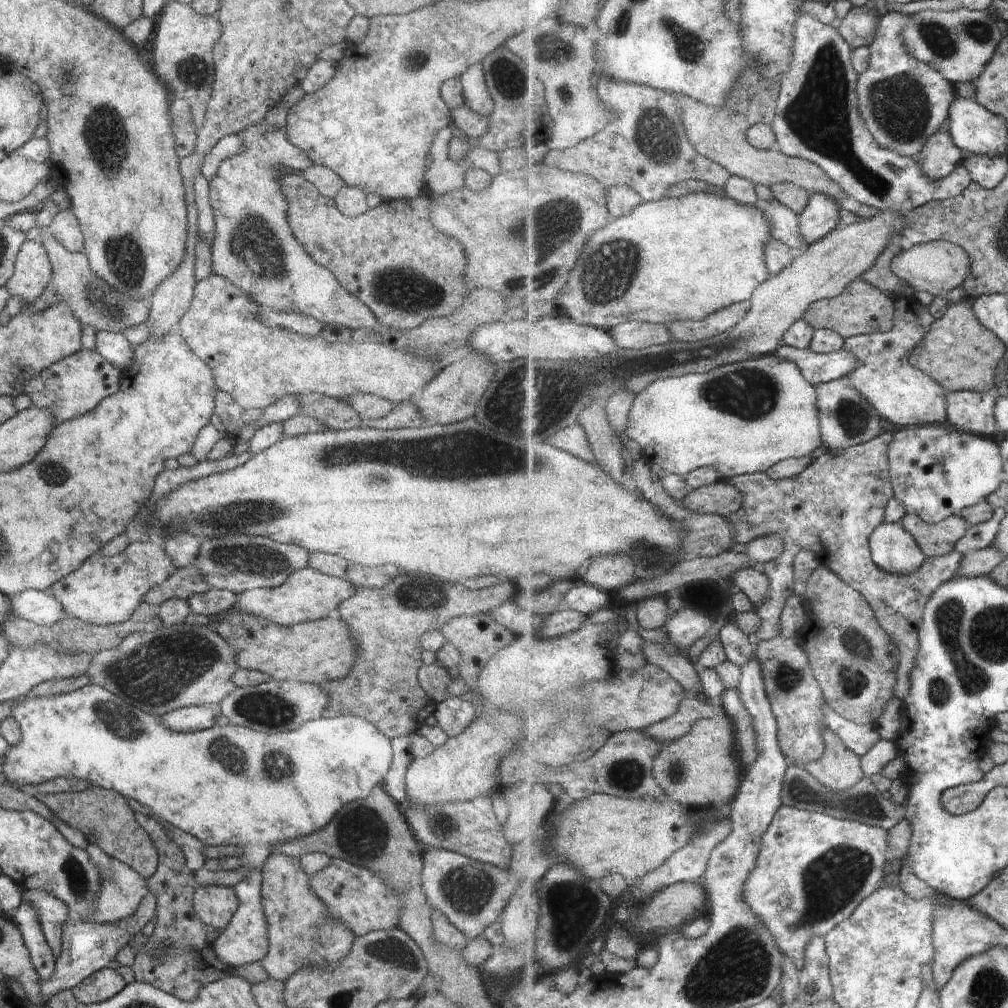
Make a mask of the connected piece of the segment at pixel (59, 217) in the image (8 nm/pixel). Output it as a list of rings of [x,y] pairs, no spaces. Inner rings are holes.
[[[70,209],[59,211],[48,228],[42,229],[44,234],[50,234],[58,240],[58,244],[72,253],[83,253],[84,238],[78,225],[78,220]]]

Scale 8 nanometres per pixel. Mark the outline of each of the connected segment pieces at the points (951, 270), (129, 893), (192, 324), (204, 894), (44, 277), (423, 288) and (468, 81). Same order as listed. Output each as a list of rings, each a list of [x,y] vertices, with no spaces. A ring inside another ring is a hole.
[[[938,240],[906,247],[894,260],[893,270],[898,278],[916,288],[916,291],[927,291],[935,297],[949,298],[952,290],[964,286],[969,281],[973,262],[962,246]]]
[[[89,844],[84,850],[88,854],[90,862],[96,866],[100,878],[102,878],[102,886],[100,886],[100,892],[96,896],[96,902],[94,902],[94,912],[90,914],[88,922],[116,924],[116,922],[132,918],[136,914],[142,898],[149,892],[146,879],[142,878],[138,872],[134,872],[130,866],[126,866],[126,864],[122,864],[122,862],[102,852],[94,844]]]
[[[212,273],[194,288],[192,303],[182,316],[177,330],[192,353],[212,372],[218,391],[230,394],[243,410],[264,410],[288,395],[319,393],[344,400],[356,394],[374,394],[396,404],[409,400],[413,393],[425,386],[445,367],[448,361],[426,360],[418,354],[398,352],[386,344],[365,341],[360,343],[327,342],[322,336],[307,336],[290,330],[268,328],[260,320],[260,305],[244,290],[236,288],[224,276]]]
[[[197,886],[193,895],[193,910],[198,920],[209,930],[226,930],[238,909],[238,898],[232,887]]]
[[[25,241],[20,246],[12,277],[6,282],[6,290],[12,298],[18,298],[25,306],[31,306],[42,295],[50,280],[52,268],[44,248],[38,242]]]
[[[281,175],[278,186],[287,200],[286,216],[296,242],[300,242],[300,246],[314,262],[330,270],[344,290],[350,290],[350,294],[368,306],[379,325],[399,331],[413,330],[427,319],[450,316],[462,306],[468,294],[466,278],[462,278],[462,270],[466,266],[464,248],[454,238],[448,238],[430,226],[430,200],[426,192],[414,200],[384,200],[380,206],[369,208],[361,216],[346,217],[338,211],[334,199],[324,198],[303,175]]]
[[[481,64],[470,66],[460,78],[466,106],[470,106],[476,114],[490,117],[494,112],[494,104],[486,87]]]

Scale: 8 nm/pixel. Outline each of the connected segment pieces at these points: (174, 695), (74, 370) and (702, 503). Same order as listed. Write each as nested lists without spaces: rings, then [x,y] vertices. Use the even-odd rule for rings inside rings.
[[[187,621],[166,626],[149,634],[134,632],[121,646],[91,656],[92,664],[83,680],[102,686],[136,708],[152,716],[163,716],[190,706],[213,706],[226,698],[235,685],[232,674],[238,670],[234,650],[210,626]]]
[[[81,349],[42,370],[36,374],[36,378],[30,378],[30,382],[24,386],[23,394],[30,397],[34,407],[46,408],[59,425],[90,413],[104,398],[116,394],[121,388],[121,378],[125,375],[125,372],[114,368],[97,351]]]
[[[722,478],[712,486],[693,489],[682,503],[688,510],[698,514],[716,514],[731,518],[744,506],[744,494],[738,492],[729,480]]]

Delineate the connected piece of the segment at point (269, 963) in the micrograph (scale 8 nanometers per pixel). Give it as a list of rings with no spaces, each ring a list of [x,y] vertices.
[[[284,854],[268,856],[262,873],[262,910],[268,922],[268,954],[261,961],[272,978],[286,982],[306,966],[328,966],[350,954],[354,932],[336,922],[324,902],[310,890],[310,877],[302,870],[300,857]]]

